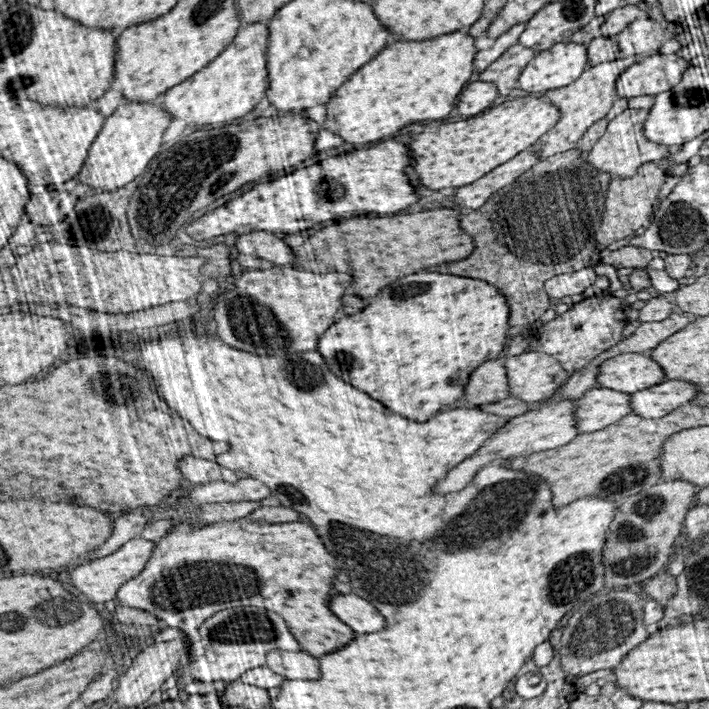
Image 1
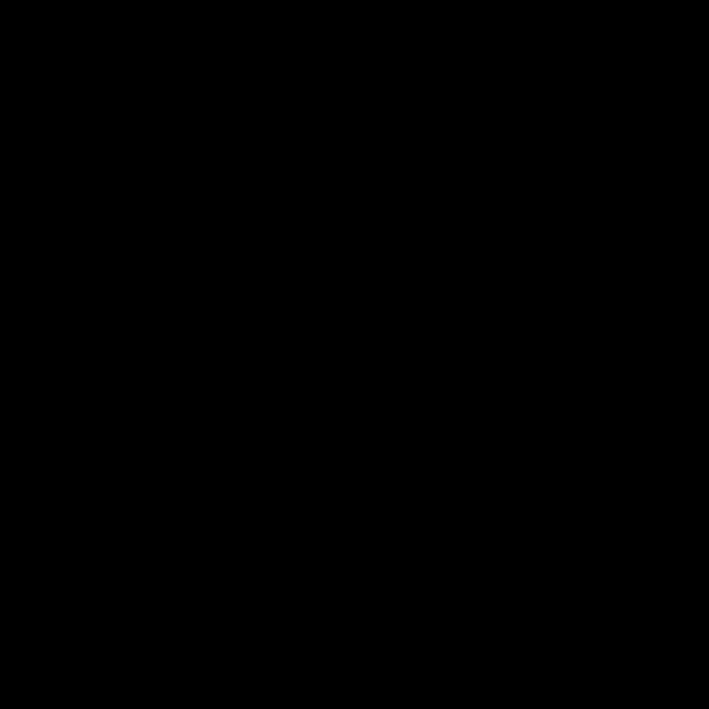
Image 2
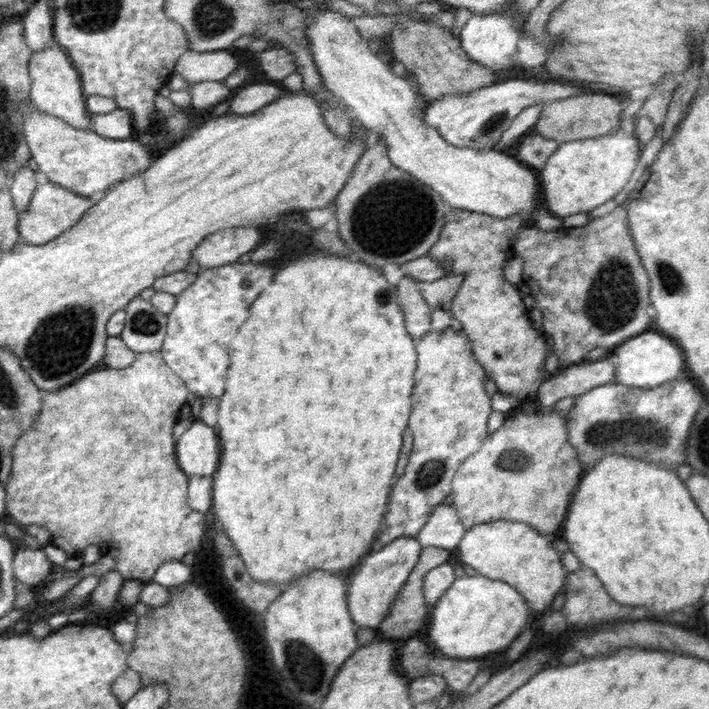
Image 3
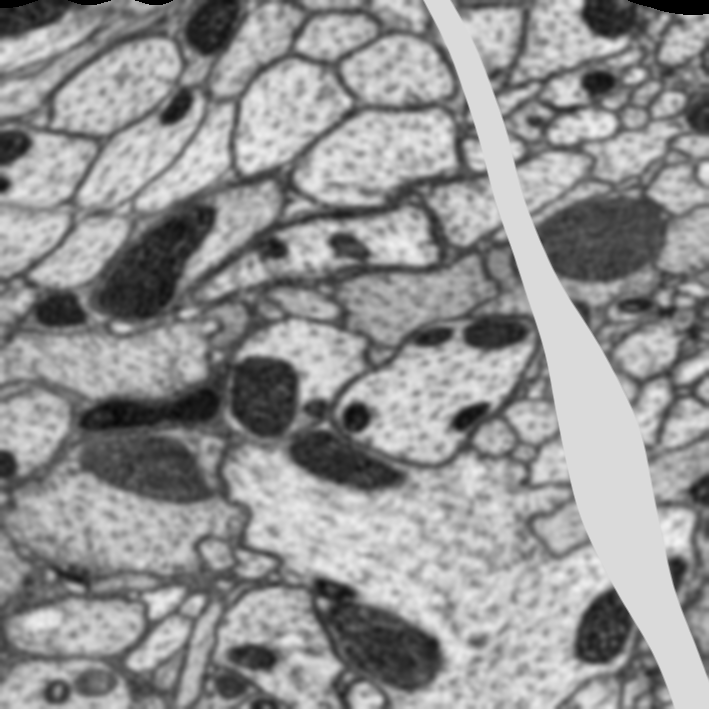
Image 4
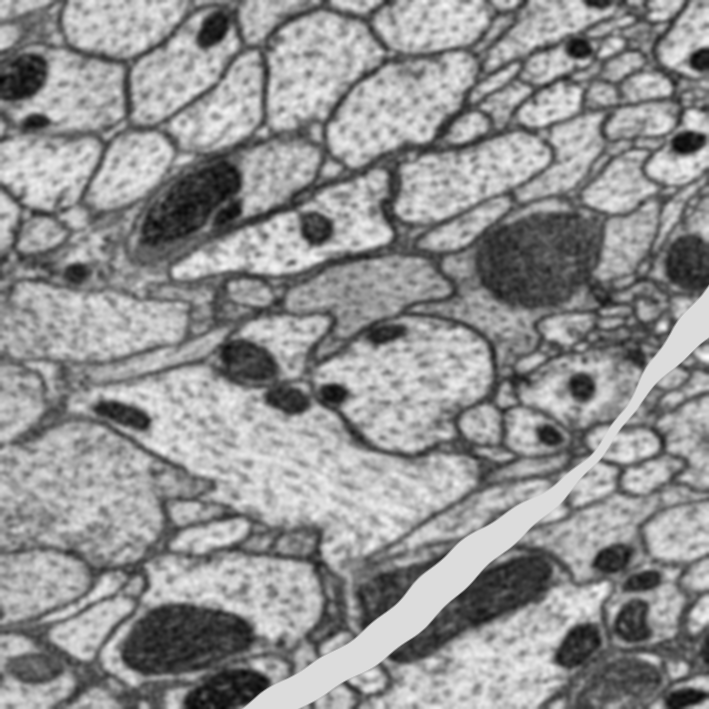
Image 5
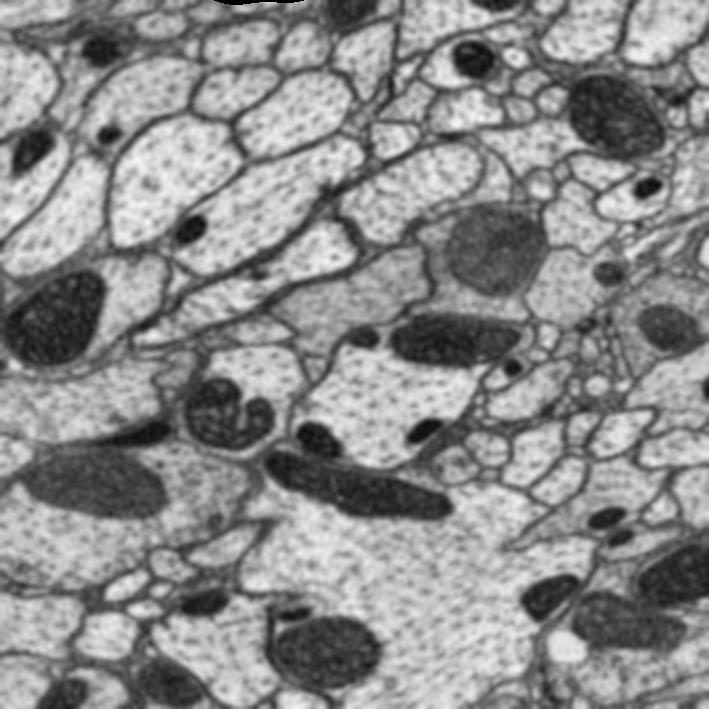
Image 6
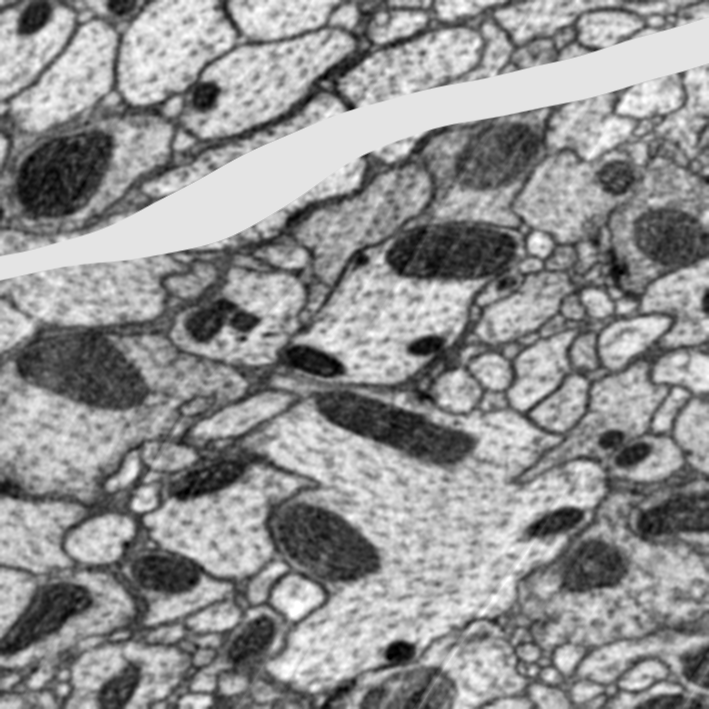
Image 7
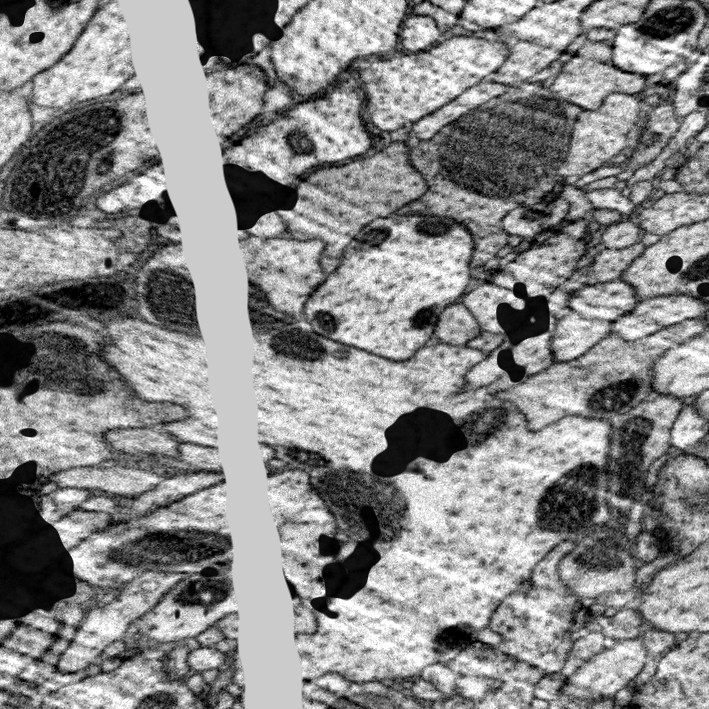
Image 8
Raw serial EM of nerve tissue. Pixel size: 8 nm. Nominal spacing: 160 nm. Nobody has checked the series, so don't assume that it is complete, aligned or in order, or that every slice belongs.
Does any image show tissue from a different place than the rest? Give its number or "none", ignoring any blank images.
3

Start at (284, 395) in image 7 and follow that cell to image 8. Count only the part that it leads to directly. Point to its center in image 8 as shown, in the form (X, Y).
(202, 459)

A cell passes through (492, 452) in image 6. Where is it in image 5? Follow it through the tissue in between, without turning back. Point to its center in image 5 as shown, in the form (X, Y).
(530, 433)

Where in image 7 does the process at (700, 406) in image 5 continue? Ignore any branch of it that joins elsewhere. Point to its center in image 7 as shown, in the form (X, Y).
(701, 296)

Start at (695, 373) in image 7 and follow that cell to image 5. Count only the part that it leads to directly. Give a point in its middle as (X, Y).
(644, 479)

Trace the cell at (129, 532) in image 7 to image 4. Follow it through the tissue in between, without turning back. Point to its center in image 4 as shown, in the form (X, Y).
(162, 643)

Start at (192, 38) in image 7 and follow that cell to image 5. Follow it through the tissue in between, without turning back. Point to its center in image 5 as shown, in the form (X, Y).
(312, 61)

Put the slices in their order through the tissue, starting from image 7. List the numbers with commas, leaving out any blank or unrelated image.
7, 6, 4, 8, 1, 5

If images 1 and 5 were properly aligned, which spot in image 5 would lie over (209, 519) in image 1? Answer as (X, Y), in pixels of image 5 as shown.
(205, 568)

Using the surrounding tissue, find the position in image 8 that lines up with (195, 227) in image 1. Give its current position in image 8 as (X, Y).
(94, 195)

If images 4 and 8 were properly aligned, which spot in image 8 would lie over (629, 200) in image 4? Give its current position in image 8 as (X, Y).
(540, 92)

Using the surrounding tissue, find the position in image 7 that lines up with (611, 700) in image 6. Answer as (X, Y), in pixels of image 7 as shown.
(604, 643)

